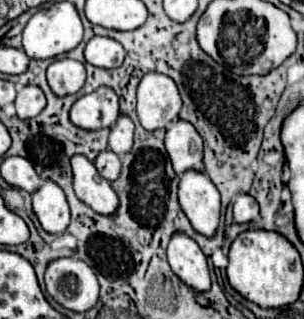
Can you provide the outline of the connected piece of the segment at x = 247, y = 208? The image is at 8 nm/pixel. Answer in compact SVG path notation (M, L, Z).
M240 193L234 201L234 221L236 223L250 223L258 217L258 203L252 195Z

